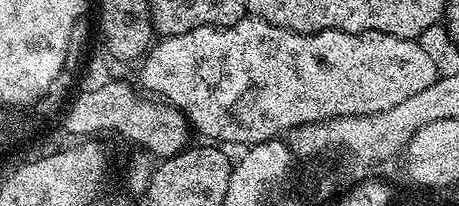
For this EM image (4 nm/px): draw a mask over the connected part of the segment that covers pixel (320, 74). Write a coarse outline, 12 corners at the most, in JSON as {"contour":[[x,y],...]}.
{"contour":[[247,17],[157,40],[143,92],[253,145],[440,77],[418,39]]}

